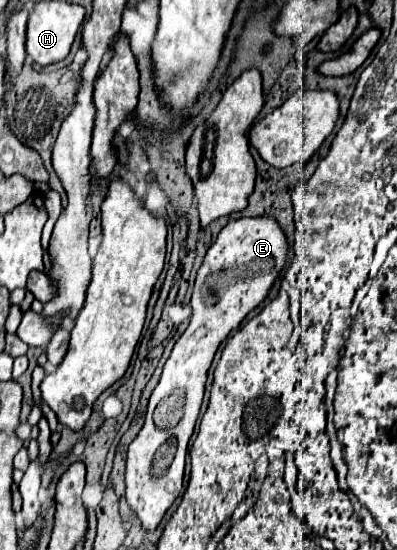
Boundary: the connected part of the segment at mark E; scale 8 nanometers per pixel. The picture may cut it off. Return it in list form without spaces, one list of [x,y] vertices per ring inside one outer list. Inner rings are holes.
[[[271,215],[241,217],[229,221],[221,229],[217,241],[209,247],[195,279],[195,289],[191,297],[191,309],[193,309],[191,323],[175,343],[163,367],[161,381],[153,389],[153,395],[149,399],[145,425],[141,427],[139,435],[133,439],[127,451],[125,499],[133,509],[133,513],[139,517],[145,531],[155,531],[159,527],[167,509],[175,503],[175,499],[183,489],[187,443],[197,423],[205,381],[207,381],[207,369],[211,367],[217,347],[233,329],[239,327],[239,323],[247,317],[249,311],[253,311],[261,301],[265,301],[269,289],[279,277],[279,271],[287,263],[287,253],[289,253],[287,237],[279,221]],[[169,437],[177,439],[175,459],[163,477],[153,479],[151,477],[153,455]]]

